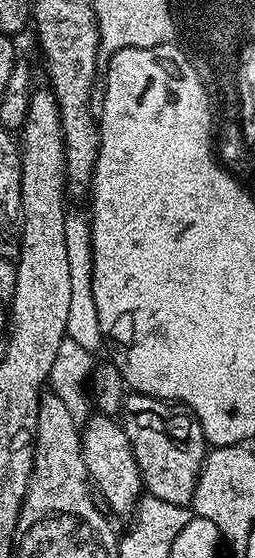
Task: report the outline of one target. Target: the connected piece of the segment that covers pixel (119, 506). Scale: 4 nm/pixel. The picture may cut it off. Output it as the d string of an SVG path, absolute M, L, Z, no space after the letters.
M90 414L81 427L81 452L92 486L102 500L105 498L109 502L108 510L117 515L132 516L142 498L143 484L125 428L112 415Z

